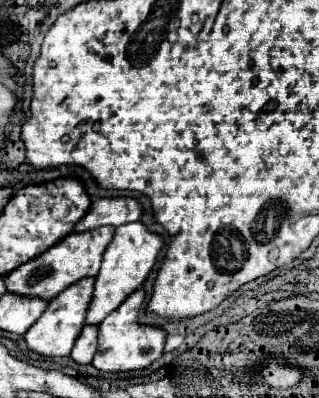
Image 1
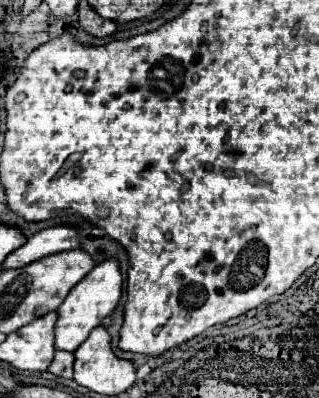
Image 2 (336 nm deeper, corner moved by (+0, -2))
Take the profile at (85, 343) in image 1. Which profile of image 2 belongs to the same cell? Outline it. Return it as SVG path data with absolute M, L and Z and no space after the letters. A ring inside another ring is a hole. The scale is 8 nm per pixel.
M57 352L49 372L53 372L55 376L61 376L61 378L73 378L73 360L75 360L75 356L71 352Z

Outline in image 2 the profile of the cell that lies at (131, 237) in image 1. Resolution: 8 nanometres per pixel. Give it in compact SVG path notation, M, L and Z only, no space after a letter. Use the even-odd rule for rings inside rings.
M107 258L101 264L97 264L65 298L65 302L59 306L59 320L55 324L55 348L57 350L69 350L75 352L89 336L89 332L101 324L103 318L107 318L119 298L121 298L121 286L123 286L123 276L119 270L119 260L117 258Z

